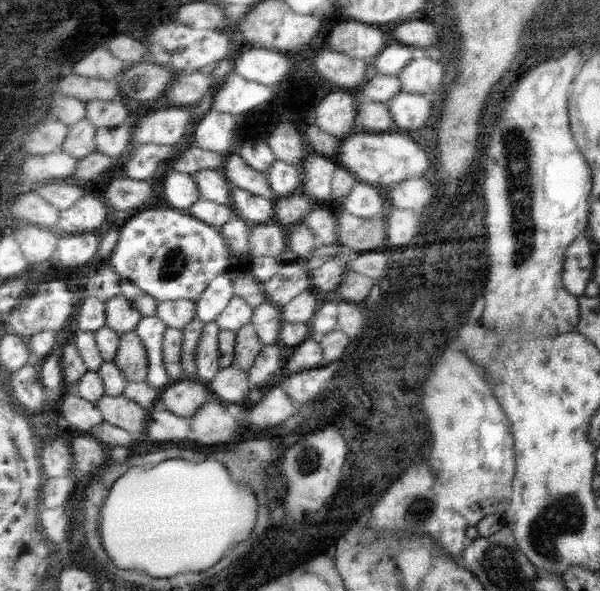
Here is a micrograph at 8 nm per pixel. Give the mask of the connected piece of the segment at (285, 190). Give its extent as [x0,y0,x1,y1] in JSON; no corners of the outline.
[265,160,303,197]

